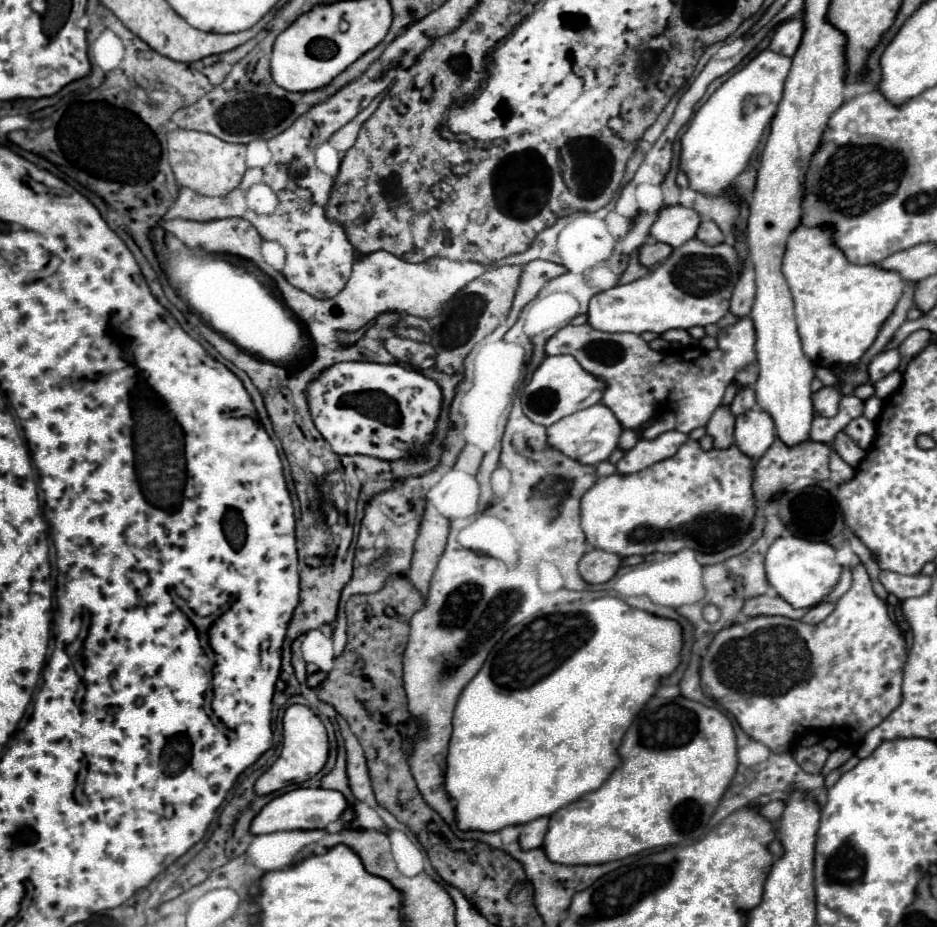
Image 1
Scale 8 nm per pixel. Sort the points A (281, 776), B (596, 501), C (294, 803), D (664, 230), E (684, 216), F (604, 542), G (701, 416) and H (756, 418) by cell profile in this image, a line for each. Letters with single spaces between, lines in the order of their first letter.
A
B F
C
D E
G
H

